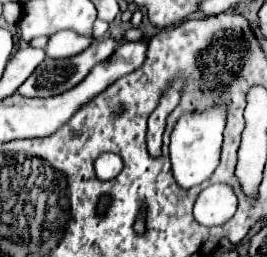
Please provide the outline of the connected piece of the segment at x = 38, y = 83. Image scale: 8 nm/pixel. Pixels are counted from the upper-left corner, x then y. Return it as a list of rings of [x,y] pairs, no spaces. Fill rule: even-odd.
[[[98,39],[86,51],[70,59],[46,57],[42,65],[20,85],[16,93],[24,97],[54,97],[78,85],[96,63],[106,61],[120,43],[116,39]]]

